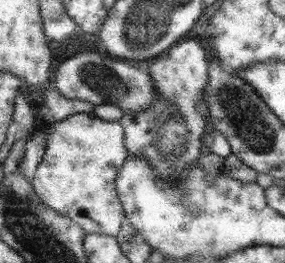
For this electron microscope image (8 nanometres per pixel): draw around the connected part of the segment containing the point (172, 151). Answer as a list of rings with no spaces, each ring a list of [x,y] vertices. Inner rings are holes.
[[[193,39],[169,47],[149,62],[158,99],[140,113],[125,113],[118,119],[124,128],[128,155],[144,156],[148,165],[162,178],[182,176],[201,154],[205,134],[206,112],[203,108],[204,88],[208,85],[209,52]]]

